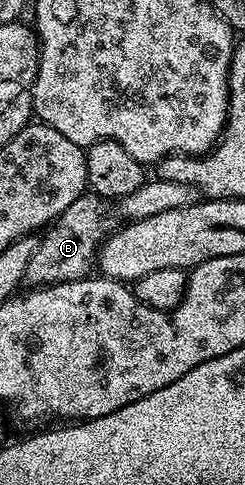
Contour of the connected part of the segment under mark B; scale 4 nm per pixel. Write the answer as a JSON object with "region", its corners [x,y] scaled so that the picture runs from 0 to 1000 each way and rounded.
{"region":[[[380,398],[306,400],[294,423],[237,441],[167,478],[139,520],[114,530],[98,569],[127,594],[196,592],[212,584],[261,584],[294,575],[343,575],[371,565],[392,542],[392,520],[453,474],[437,412]]]}

